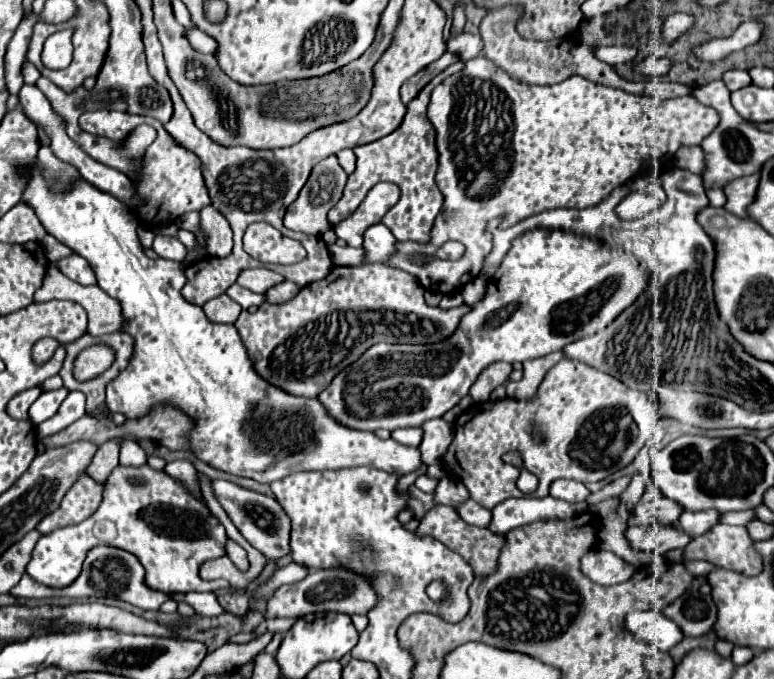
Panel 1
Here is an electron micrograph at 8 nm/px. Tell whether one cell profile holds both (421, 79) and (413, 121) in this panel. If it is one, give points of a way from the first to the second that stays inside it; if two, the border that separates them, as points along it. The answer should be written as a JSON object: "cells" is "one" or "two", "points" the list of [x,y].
{"cells":"two","points":[[406,107],[418,96],[420,90],[430,80],[433,80],[440,72],[443,72],[447,67],[460,60]]}

